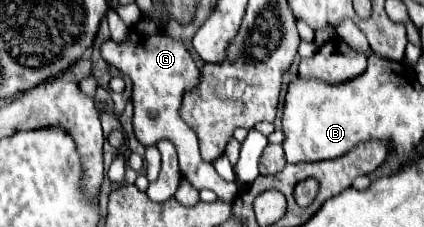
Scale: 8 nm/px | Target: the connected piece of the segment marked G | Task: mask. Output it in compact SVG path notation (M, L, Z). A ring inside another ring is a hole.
M142 17L128 33L128 37L122 43L116 43L112 39L104 41L102 57L120 69L124 75L128 75L134 83L132 91L132 103L134 103L134 133L142 145L156 145L160 139L168 139L176 145L178 159L180 159L180 171L182 175L200 191L200 189L212 189L218 199L232 201L238 193L236 183L224 181L212 163L204 161L200 157L198 149L198 137L191 128L184 123L179 115L182 95L192 91L196 83L200 83L200 69L190 57L188 49L182 41L170 37L166 31L162 31L160 23Z

